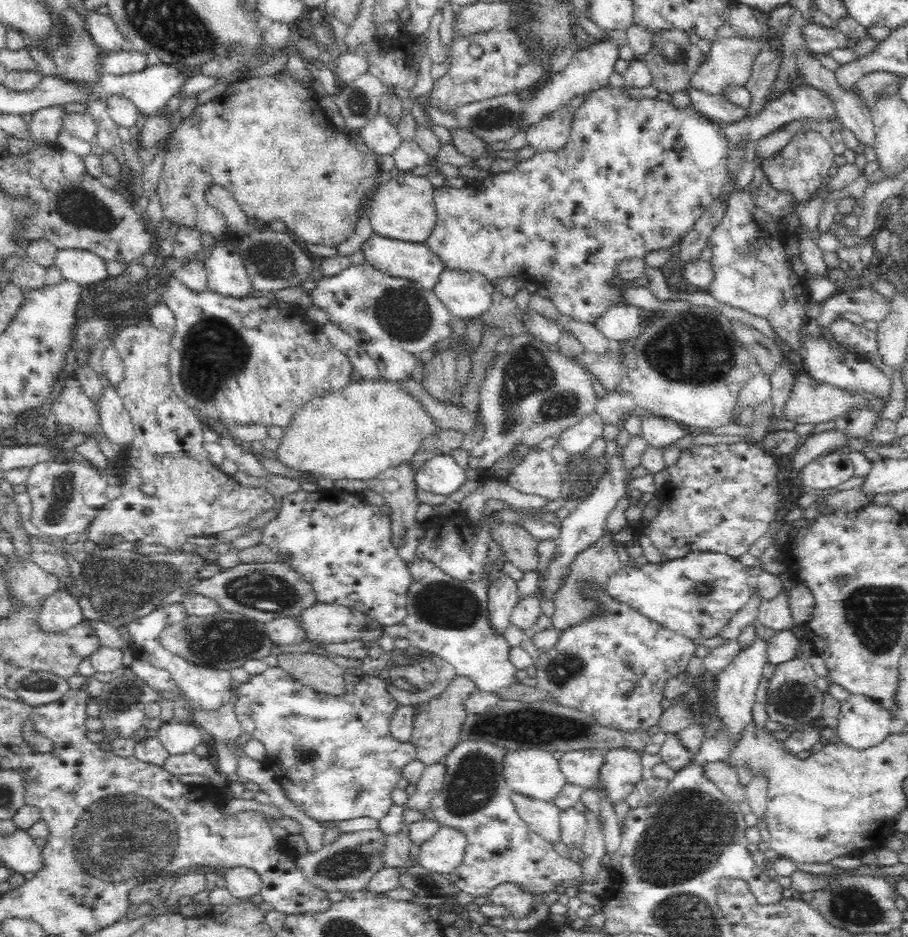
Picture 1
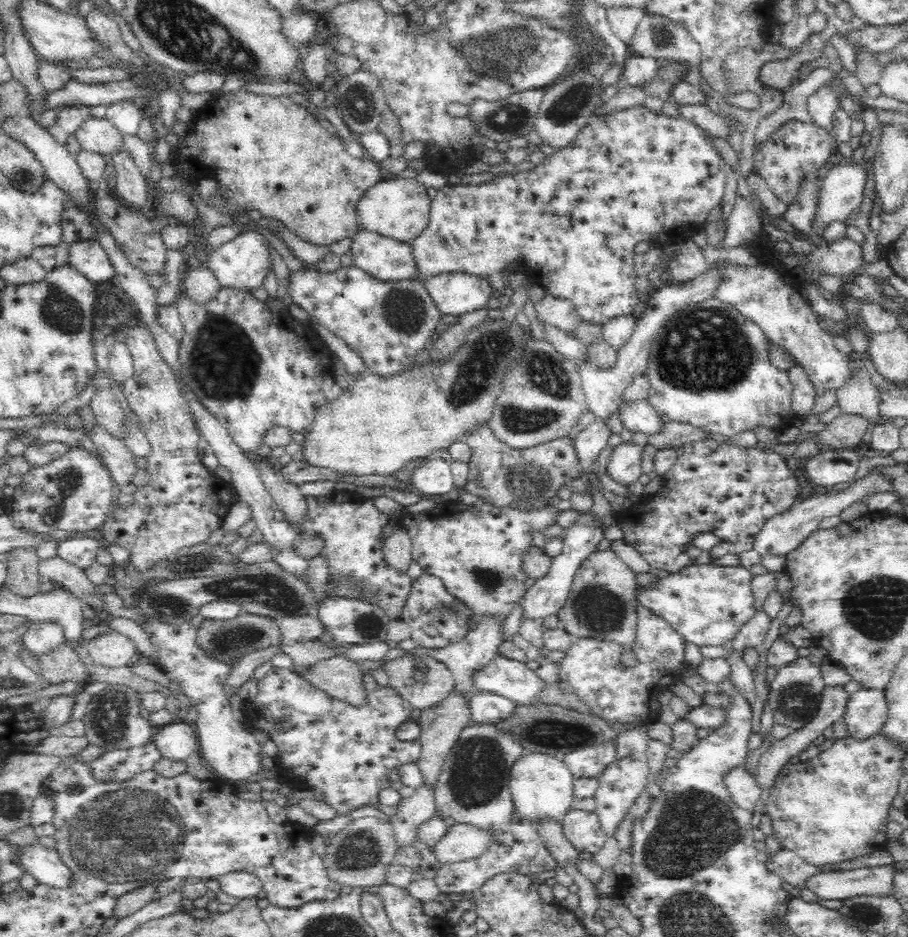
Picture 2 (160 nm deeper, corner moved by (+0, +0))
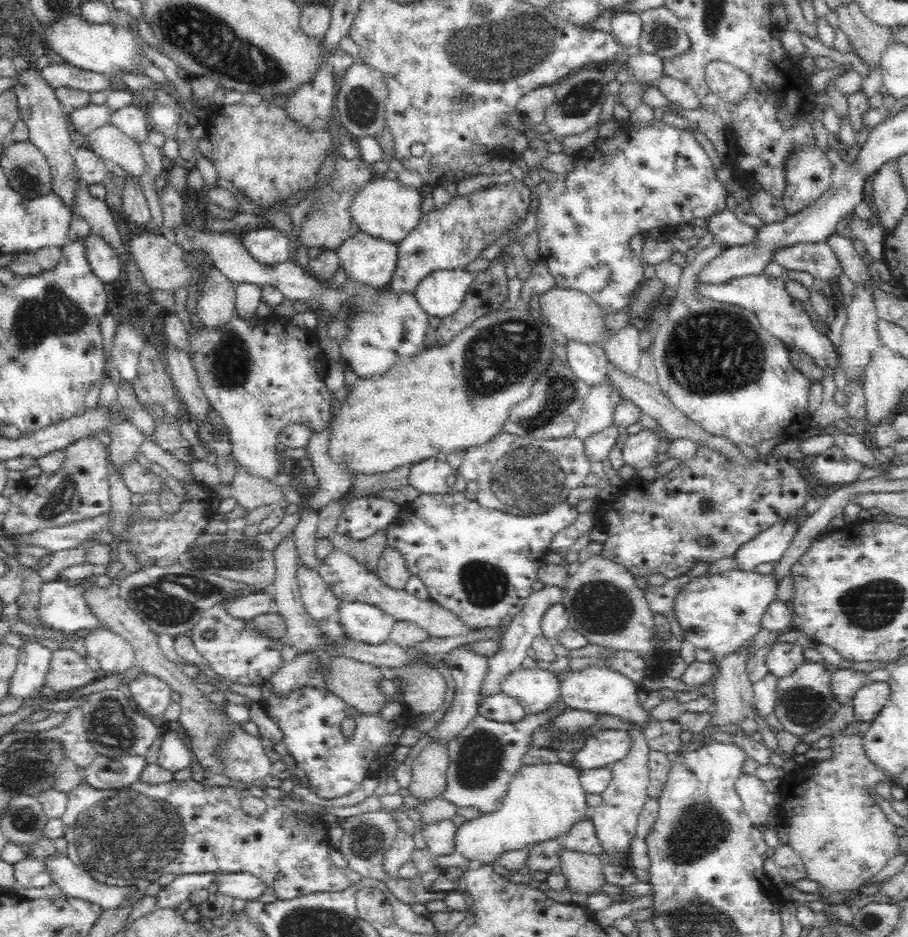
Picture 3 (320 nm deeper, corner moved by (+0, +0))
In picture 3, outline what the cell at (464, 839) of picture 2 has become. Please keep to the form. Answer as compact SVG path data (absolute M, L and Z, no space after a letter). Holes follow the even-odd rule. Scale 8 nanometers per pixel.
M560 762L523 764L515 772L504 802L494 815L470 818L456 828L453 854L483 865L496 860L502 852L518 850L522 846L534 847L544 840L564 834L584 813L591 812L579 776L578 769Z

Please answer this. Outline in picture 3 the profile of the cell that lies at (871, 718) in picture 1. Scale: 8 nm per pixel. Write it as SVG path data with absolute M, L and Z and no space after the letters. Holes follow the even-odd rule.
M886 681L868 682L861 686L854 695L854 719L864 727L876 718L876 714L886 706L890 687Z

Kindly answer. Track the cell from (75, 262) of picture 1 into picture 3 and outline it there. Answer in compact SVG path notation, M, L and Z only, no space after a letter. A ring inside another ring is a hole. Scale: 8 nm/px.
M89 234L83 240L85 259L90 270L103 283L114 282L120 276L121 266L118 258L99 236Z

